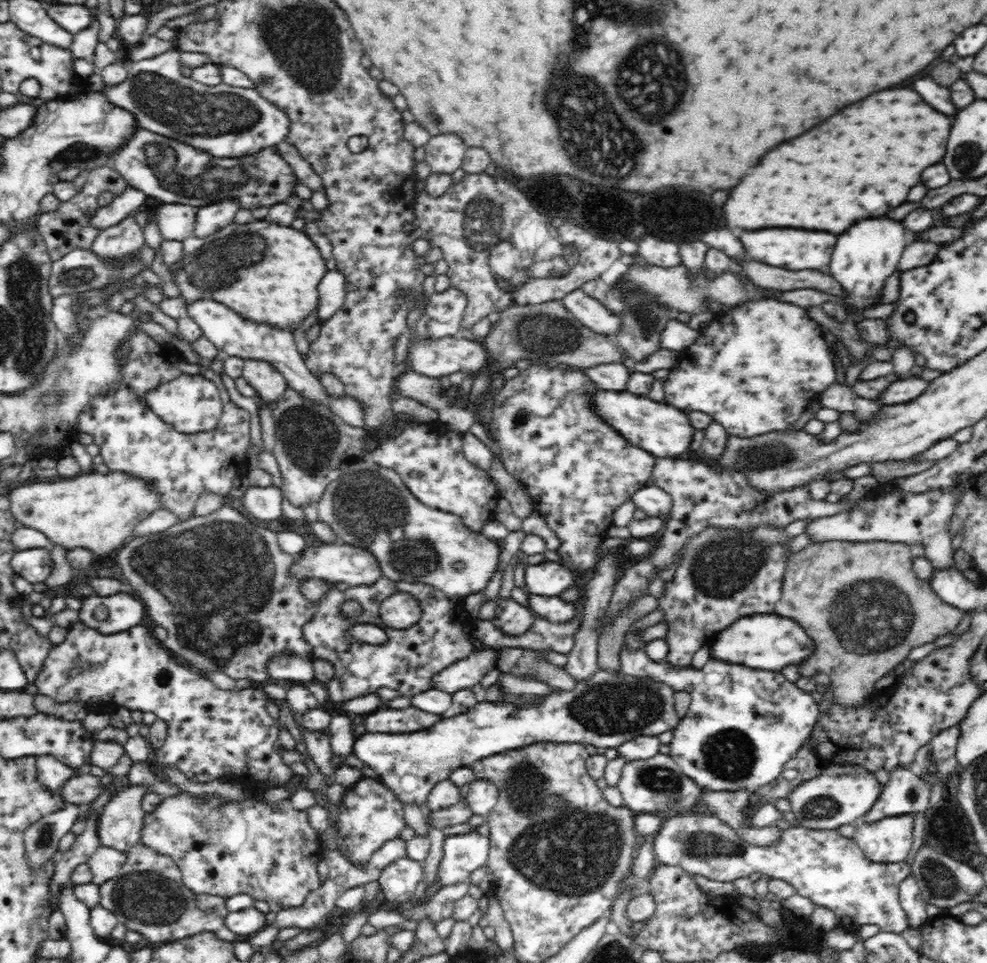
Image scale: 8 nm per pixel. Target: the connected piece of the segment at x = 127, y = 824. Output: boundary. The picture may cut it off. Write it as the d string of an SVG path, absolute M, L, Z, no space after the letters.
M127 785L112 794L97 818L98 839L104 846L127 852L141 842L145 817L142 798L148 794L145 785Z

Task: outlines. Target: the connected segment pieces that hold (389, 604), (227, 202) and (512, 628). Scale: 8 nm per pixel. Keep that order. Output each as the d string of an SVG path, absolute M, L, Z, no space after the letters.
M396 594L381 604L380 619L389 628L406 630L420 622L420 603L410 594Z
M224 198L216 202L208 202L208 206L197 208L196 224L193 236L206 237L213 232L230 225L241 205L236 198Z
M498 598L496 614L491 619L493 624L508 636L519 636L526 633L535 621L535 614L513 599Z

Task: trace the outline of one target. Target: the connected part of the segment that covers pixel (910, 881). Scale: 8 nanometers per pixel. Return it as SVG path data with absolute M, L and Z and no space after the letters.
M910 874L899 882L899 901L908 914L910 928L919 928L930 919L926 914L926 899L916 882L916 877Z

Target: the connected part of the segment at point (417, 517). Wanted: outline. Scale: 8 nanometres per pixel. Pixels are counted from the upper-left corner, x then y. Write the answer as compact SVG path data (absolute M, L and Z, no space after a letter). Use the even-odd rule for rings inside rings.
M355 460L354 462L348 463L343 468L341 475L326 487L321 499L317 502L317 512L320 521L332 523L333 532L335 532L335 536L338 538L340 543L343 544L346 542L351 545L353 544L354 546L363 547L364 550L372 552L372 554L374 554L379 560L379 566L381 566L381 571L383 572L384 577L392 579L393 581L428 584L439 588L439 590L444 591L445 594L458 594L458 597L451 597L455 598L455 600L465 600L468 595L476 594L479 591L485 590L489 581L497 572L497 567L499 566L499 555L502 549L500 542L493 541L487 536L484 536L481 532L476 532L471 528L468 528L463 523L462 517L442 510L433 509L432 507L422 504L411 492L409 492L407 488L405 488L404 481L401 480L400 475L395 470L384 468L376 463L368 464L368 462L362 460ZM456 562L466 563L467 566L464 566L464 570L456 570L456 568L454 568Z

